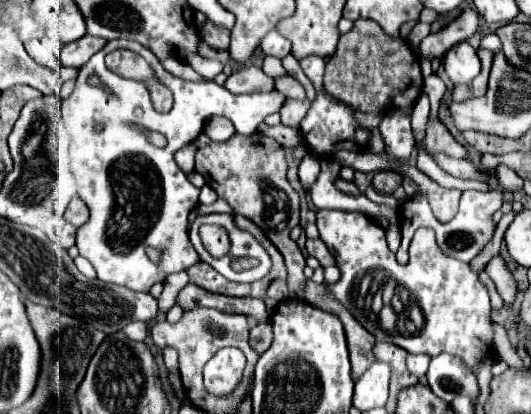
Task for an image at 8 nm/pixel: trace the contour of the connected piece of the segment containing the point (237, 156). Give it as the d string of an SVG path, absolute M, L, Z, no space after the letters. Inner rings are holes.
M236 133L224 143L210 143L208 147L198 149L196 151L196 171L218 193L220 199L228 201L228 205L232 207L236 215L248 217L276 245L276 249L282 253L286 261L290 299L304 301L306 277L302 269L306 267L306 259L300 247L290 239L292 227L300 223L300 197L286 179L284 149L266 135L254 133L254 135L244 137Z

